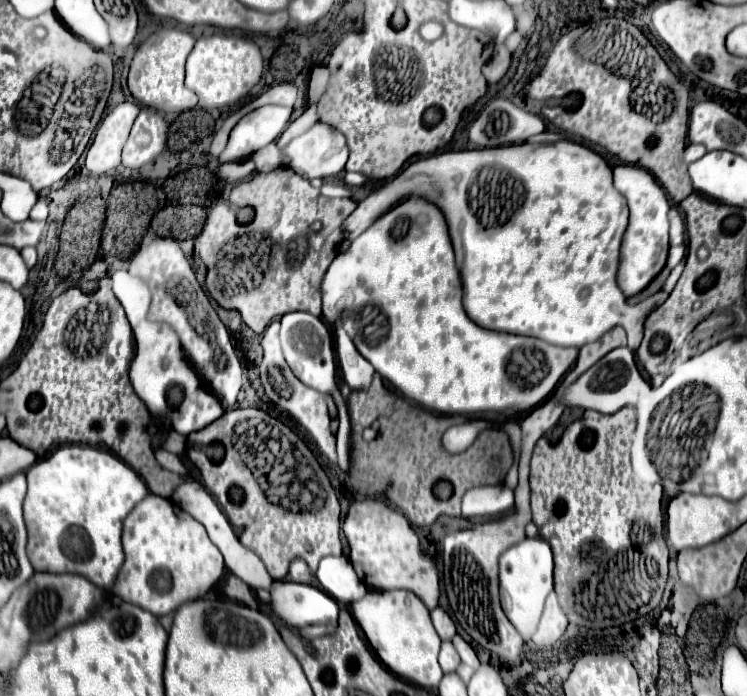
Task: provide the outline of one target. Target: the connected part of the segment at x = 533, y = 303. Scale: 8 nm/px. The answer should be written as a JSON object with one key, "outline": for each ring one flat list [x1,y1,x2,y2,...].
{"outline":[[556,141,548,145,510,145,430,155,408,165,392,181,374,191,374,199,366,203,366,209,356,209,344,221,346,239,356,239,388,209,412,197,422,197,442,211,462,277,464,309,476,325,514,335,532,335,558,347,582,347,600,339,614,325,622,325,632,341,630,349,638,349,644,319,658,307,664,293,646,299,644,305,630,307,616,285,618,253,628,225,628,205,624,195,612,185,610,165,598,153,572,141]]}

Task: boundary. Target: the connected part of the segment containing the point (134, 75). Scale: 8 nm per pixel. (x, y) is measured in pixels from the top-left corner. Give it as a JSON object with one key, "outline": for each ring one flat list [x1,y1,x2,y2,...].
{"outline":[[160,29,152,33,138,49,128,73,128,89,136,101,162,113,182,113,196,107,198,97,184,85,184,63,196,39,182,29]]}

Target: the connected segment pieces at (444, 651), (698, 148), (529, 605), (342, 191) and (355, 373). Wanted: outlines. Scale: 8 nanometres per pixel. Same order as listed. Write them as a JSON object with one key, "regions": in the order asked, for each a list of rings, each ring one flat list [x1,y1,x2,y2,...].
{"regions":[[[444,641,442,649,440,649,440,667,442,667,442,671,452,673,452,671,456,671,458,665,460,665,458,651,454,649,454,645,450,641]],[[692,143,692,145,688,145,686,151,684,151,684,161,686,161,686,163,692,163,692,161,704,157,704,155,706,155,706,147]],[[524,539,510,547,500,557,500,601,506,617,510,623,518,629,518,633,524,637,524,641,530,641,532,633,536,631,536,625,540,621,544,601,548,597,548,589,554,589,552,585,552,549,546,541,536,539]],[[324,183,320,187,324,197,350,197,350,191,346,185,336,185,336,183]],[[342,329,336,331,336,353,338,353,342,377,350,385,350,389,352,391,370,389,372,377,374,377,374,367,358,353,352,339]]]}

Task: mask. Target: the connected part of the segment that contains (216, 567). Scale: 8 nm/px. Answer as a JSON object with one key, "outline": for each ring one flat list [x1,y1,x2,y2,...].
{"outline":[[154,493,146,495,124,519,122,547,124,565,110,591,122,601,138,605,156,617,168,615,182,603,206,595,224,575,222,553,208,539,204,525,184,513,174,501]]}

